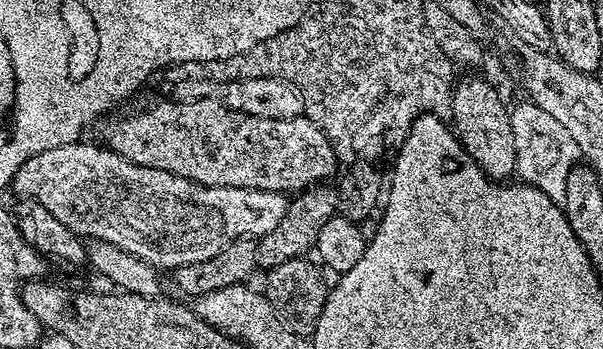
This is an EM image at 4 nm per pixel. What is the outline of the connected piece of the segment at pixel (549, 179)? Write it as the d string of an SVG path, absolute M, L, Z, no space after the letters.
M524 101L510 110L509 120L511 121L511 135L514 138L516 165L514 174L520 182L525 182L528 186L555 205L565 202L567 191L567 177L570 176L571 169L578 166L581 159L579 145L571 138L571 133L551 113L546 113L539 109L532 101Z

